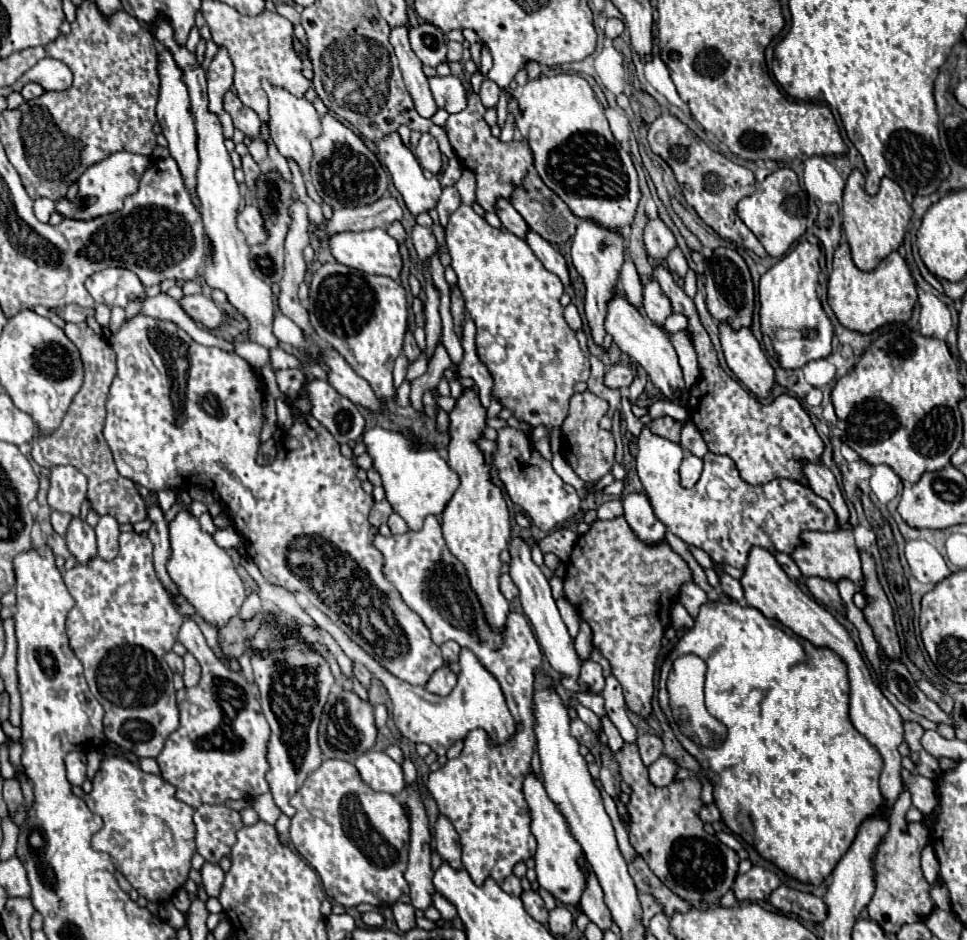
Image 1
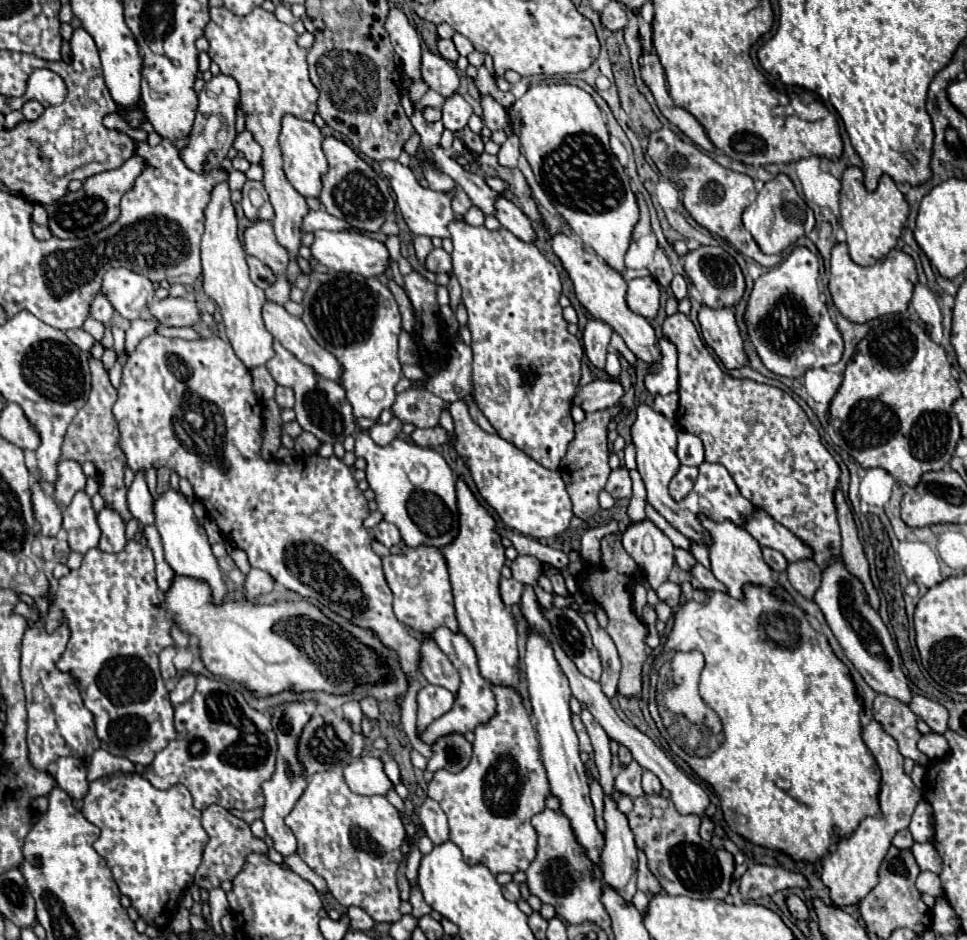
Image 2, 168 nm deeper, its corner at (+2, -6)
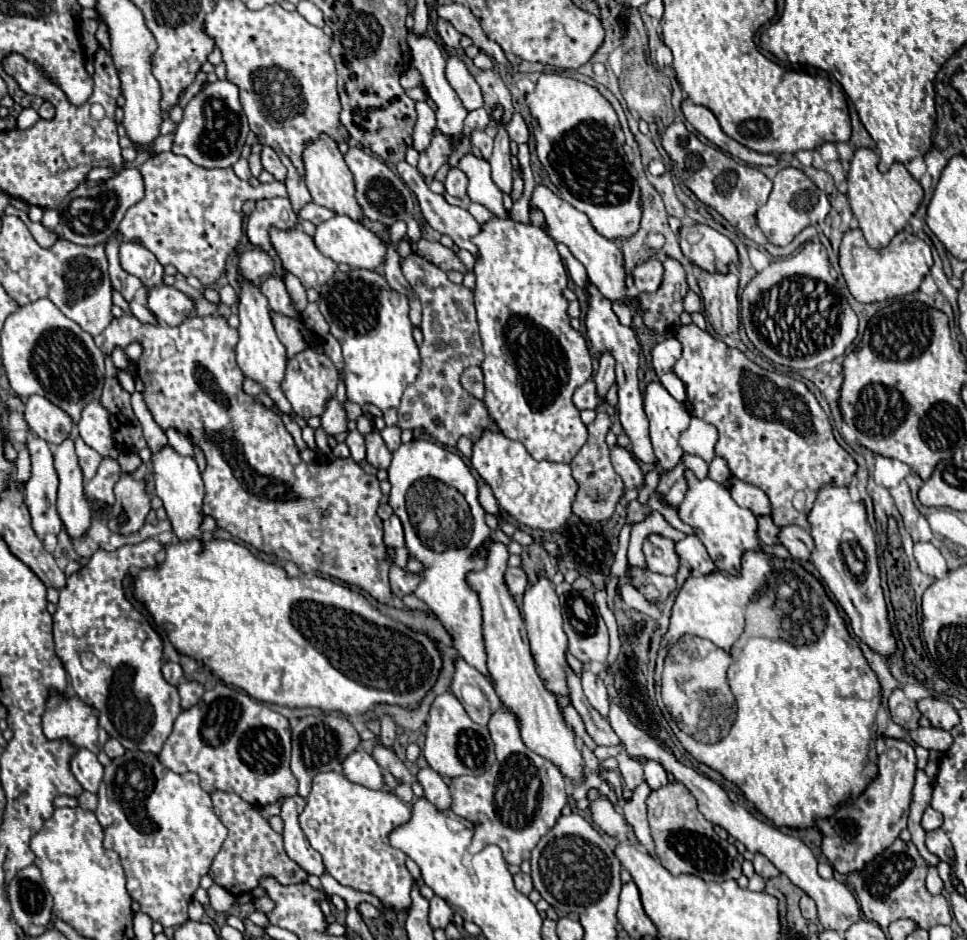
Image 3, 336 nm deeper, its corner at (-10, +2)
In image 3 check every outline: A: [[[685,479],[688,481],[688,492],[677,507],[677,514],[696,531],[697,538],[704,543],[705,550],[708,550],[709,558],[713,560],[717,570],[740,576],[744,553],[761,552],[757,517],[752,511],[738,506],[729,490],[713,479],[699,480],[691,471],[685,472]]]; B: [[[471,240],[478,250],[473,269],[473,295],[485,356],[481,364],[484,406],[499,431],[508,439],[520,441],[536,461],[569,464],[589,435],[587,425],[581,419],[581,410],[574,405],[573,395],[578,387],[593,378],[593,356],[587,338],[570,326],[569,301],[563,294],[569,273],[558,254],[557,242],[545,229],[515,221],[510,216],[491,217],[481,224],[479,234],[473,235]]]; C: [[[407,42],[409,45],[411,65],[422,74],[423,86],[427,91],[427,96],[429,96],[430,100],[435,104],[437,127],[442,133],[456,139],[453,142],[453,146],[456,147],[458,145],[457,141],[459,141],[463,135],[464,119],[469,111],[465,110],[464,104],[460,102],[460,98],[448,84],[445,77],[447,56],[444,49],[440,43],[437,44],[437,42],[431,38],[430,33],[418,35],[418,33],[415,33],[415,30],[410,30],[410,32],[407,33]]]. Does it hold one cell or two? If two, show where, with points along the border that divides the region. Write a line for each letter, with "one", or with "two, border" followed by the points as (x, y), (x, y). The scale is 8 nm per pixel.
A: one
B: one
C: one

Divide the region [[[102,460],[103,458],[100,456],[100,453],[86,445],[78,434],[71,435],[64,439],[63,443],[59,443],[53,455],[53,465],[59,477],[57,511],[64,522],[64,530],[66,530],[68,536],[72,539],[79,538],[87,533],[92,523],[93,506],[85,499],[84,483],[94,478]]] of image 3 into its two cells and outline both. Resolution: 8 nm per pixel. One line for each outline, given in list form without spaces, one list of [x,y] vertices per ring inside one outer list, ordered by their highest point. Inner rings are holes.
[[[78,434],[74,435],[74,444],[76,456],[83,474],[83,482],[87,483],[96,475],[96,470],[102,463],[103,458],[100,456],[100,453],[86,445]]]
[[[74,435],[57,445],[53,465],[59,477],[58,514],[68,536],[79,538],[87,533],[92,523],[93,506],[85,499],[83,474],[75,452]]]

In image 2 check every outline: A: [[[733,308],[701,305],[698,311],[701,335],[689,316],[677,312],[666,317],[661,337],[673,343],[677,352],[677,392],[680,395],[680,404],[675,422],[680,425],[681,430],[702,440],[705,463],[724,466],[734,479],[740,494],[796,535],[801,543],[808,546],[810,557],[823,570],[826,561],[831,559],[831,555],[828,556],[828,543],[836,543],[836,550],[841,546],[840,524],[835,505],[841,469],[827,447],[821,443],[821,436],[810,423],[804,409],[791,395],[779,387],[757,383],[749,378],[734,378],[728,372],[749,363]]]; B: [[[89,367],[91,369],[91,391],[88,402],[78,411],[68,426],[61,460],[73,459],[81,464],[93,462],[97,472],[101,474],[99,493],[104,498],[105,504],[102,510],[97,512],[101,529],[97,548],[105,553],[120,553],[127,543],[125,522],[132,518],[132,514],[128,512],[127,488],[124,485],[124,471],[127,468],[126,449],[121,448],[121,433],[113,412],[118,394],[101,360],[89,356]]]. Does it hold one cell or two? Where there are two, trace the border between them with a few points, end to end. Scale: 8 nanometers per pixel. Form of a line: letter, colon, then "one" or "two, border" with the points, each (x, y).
A: two, border (701, 335), (700, 337), (708, 349), (727, 371)
B: two, border (105, 504), (108, 503), (117, 510), (124, 522)

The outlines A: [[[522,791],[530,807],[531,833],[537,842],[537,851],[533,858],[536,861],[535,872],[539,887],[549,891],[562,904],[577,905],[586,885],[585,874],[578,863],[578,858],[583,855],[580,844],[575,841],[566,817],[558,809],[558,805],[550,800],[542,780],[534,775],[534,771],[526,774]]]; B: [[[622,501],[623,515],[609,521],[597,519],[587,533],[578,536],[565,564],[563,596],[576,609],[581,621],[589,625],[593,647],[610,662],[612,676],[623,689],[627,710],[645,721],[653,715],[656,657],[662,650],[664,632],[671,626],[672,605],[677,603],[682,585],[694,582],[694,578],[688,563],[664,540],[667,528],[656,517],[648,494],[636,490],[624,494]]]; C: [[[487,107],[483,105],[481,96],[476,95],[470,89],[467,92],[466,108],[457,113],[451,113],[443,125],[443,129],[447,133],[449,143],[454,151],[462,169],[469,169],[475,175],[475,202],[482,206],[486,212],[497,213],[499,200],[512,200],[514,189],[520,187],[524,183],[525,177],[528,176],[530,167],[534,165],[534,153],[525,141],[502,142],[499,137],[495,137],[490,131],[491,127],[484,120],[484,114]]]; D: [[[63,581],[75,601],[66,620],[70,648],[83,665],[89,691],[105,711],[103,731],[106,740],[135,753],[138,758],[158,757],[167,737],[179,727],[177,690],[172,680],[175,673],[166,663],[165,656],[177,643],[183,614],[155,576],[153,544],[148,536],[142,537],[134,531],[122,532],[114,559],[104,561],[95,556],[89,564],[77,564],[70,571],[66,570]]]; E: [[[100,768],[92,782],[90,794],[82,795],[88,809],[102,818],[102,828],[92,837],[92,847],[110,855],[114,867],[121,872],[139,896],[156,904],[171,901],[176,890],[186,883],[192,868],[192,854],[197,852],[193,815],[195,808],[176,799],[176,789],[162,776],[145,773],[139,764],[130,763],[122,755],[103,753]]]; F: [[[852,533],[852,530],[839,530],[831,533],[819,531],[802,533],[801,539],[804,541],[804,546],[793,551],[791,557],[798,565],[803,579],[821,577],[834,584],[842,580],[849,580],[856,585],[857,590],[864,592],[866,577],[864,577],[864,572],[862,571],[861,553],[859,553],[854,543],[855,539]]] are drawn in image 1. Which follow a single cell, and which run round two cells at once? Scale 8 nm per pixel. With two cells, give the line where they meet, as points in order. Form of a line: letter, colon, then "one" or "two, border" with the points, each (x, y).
A: one
B: two, border (624, 514), (623, 516), (627, 524), (641, 540), (648, 544), (664, 540)
C: one
D: one
E: one
F: one

